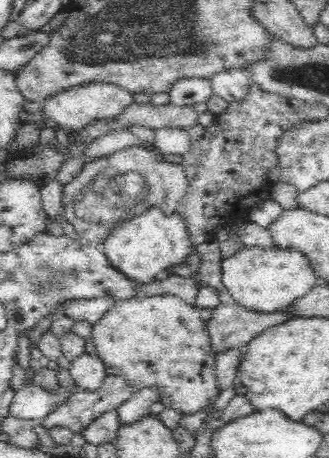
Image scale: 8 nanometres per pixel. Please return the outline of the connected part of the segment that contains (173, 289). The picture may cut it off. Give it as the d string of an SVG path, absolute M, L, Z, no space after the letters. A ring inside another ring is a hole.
M170 275L162 281L154 280L150 284L140 284L136 282L136 288L144 296L174 295L183 300L184 303L194 306L196 303L200 285L193 277L180 275Z

